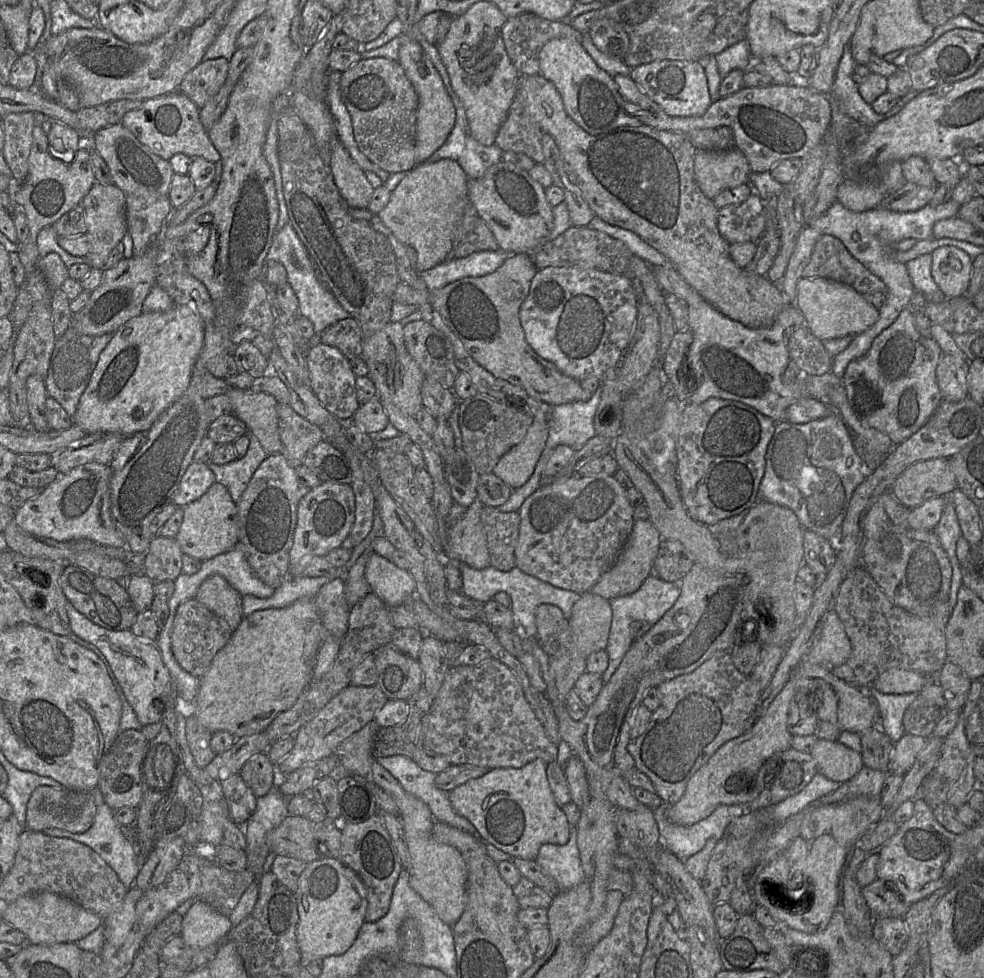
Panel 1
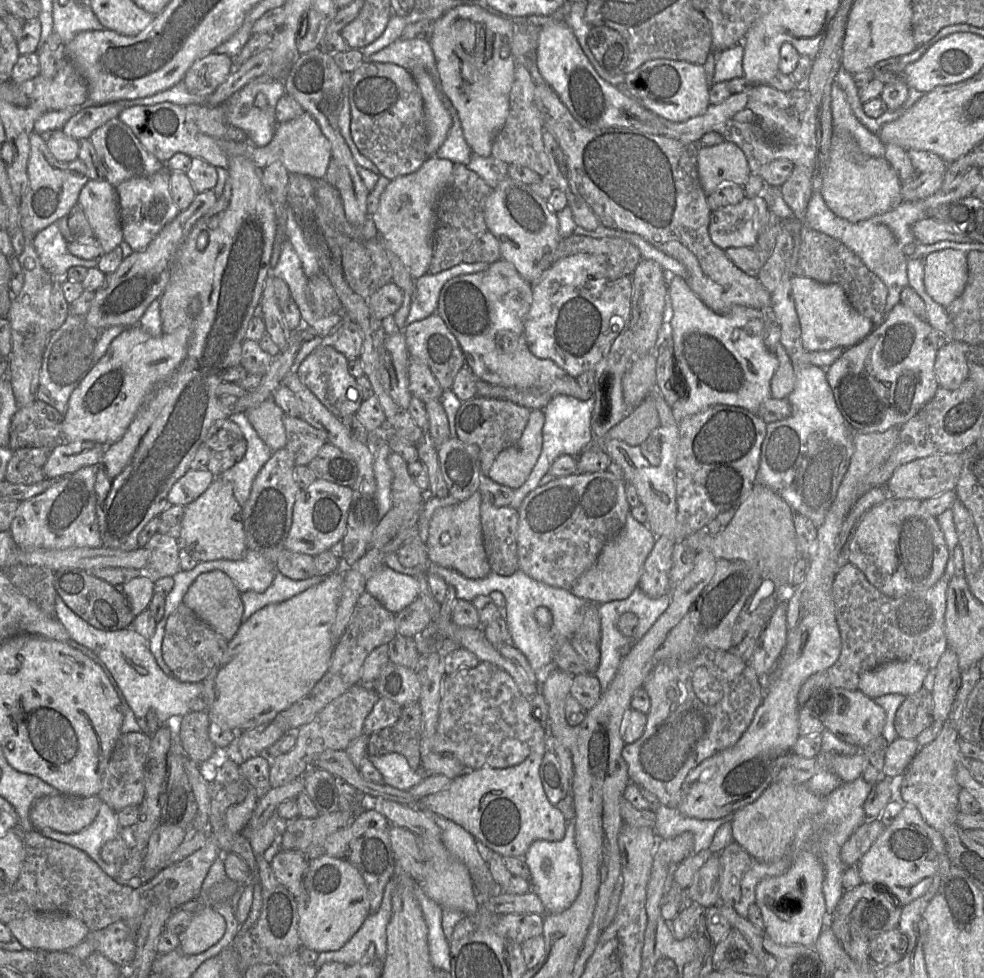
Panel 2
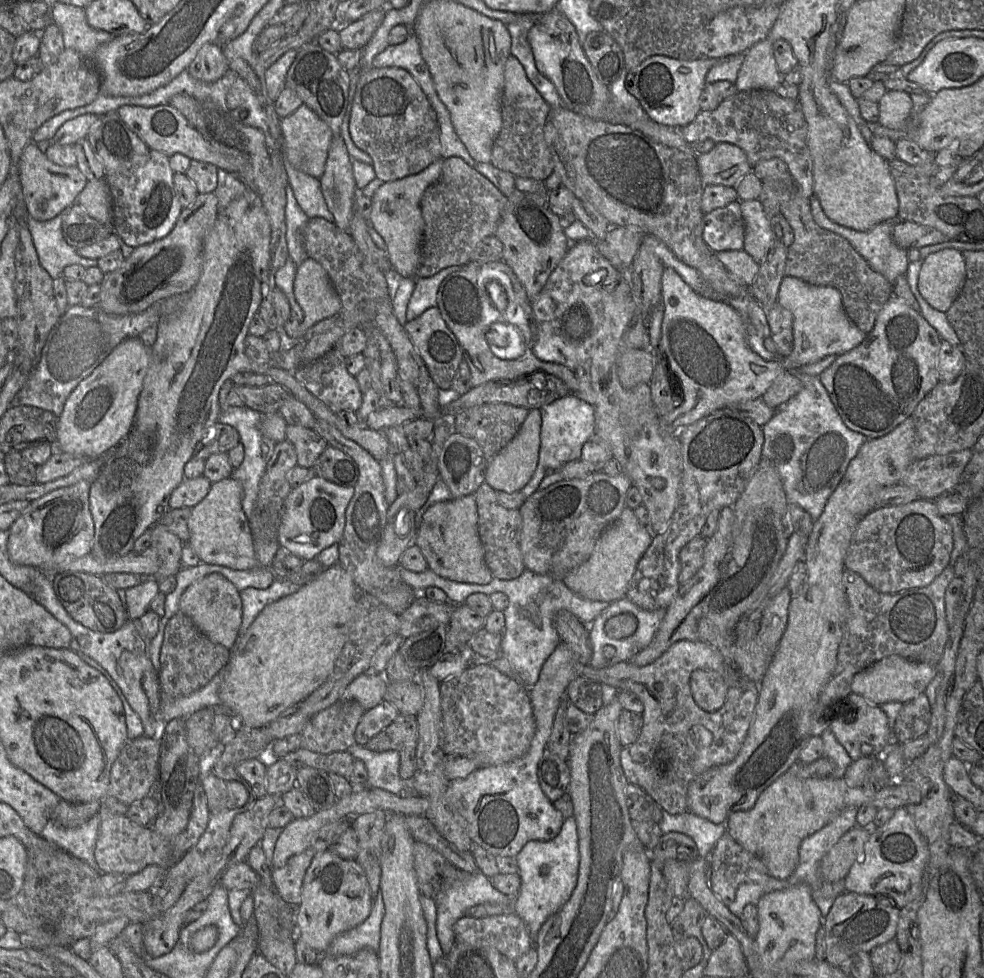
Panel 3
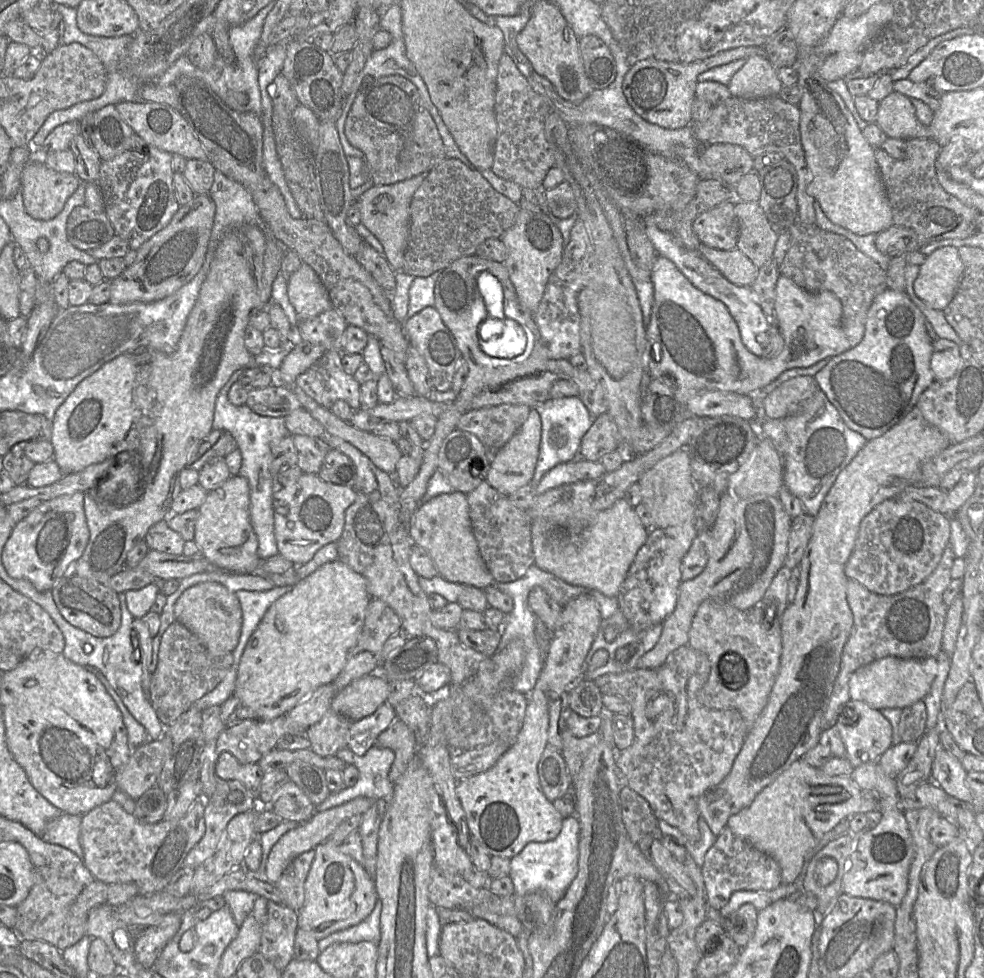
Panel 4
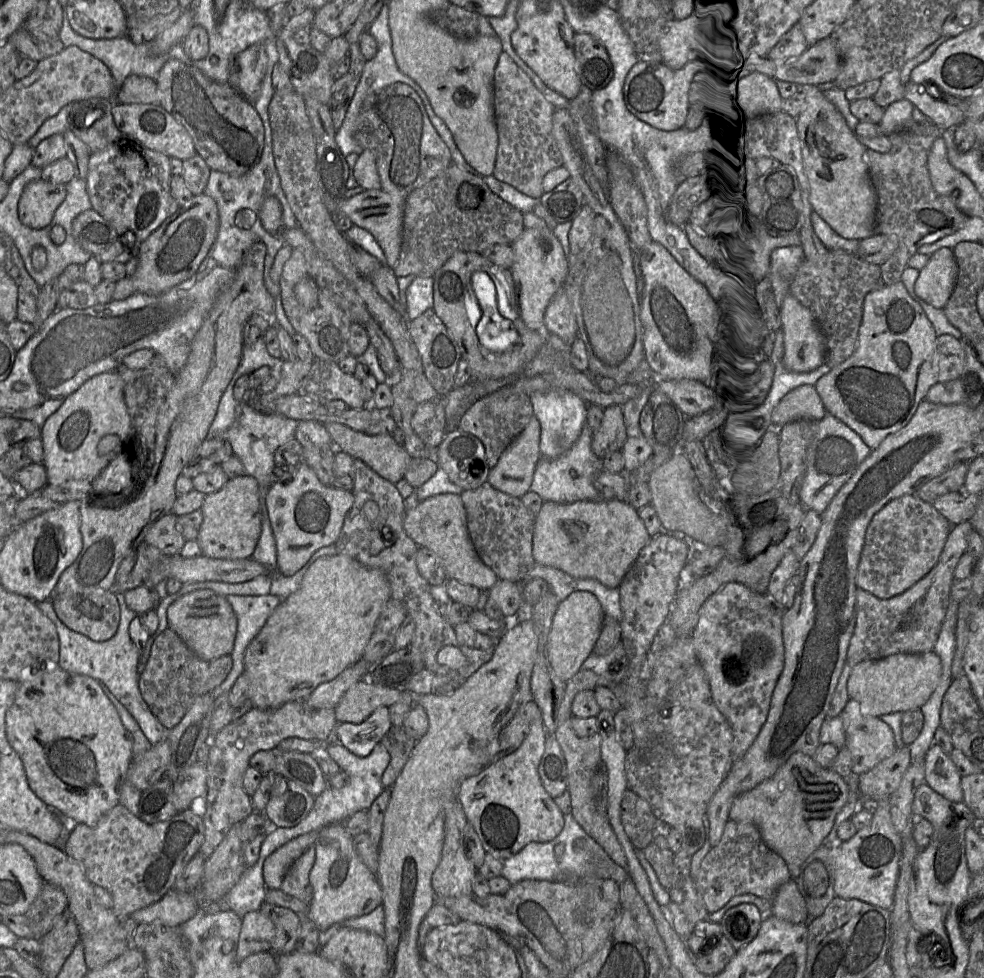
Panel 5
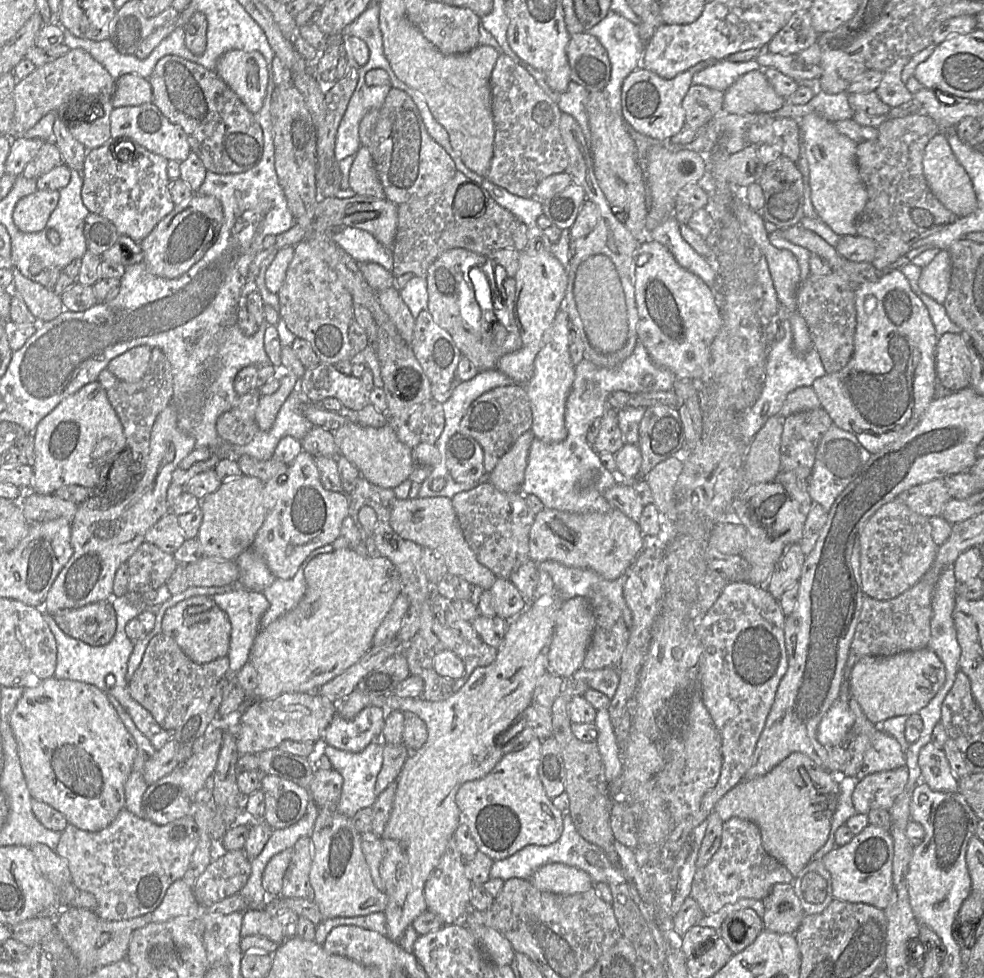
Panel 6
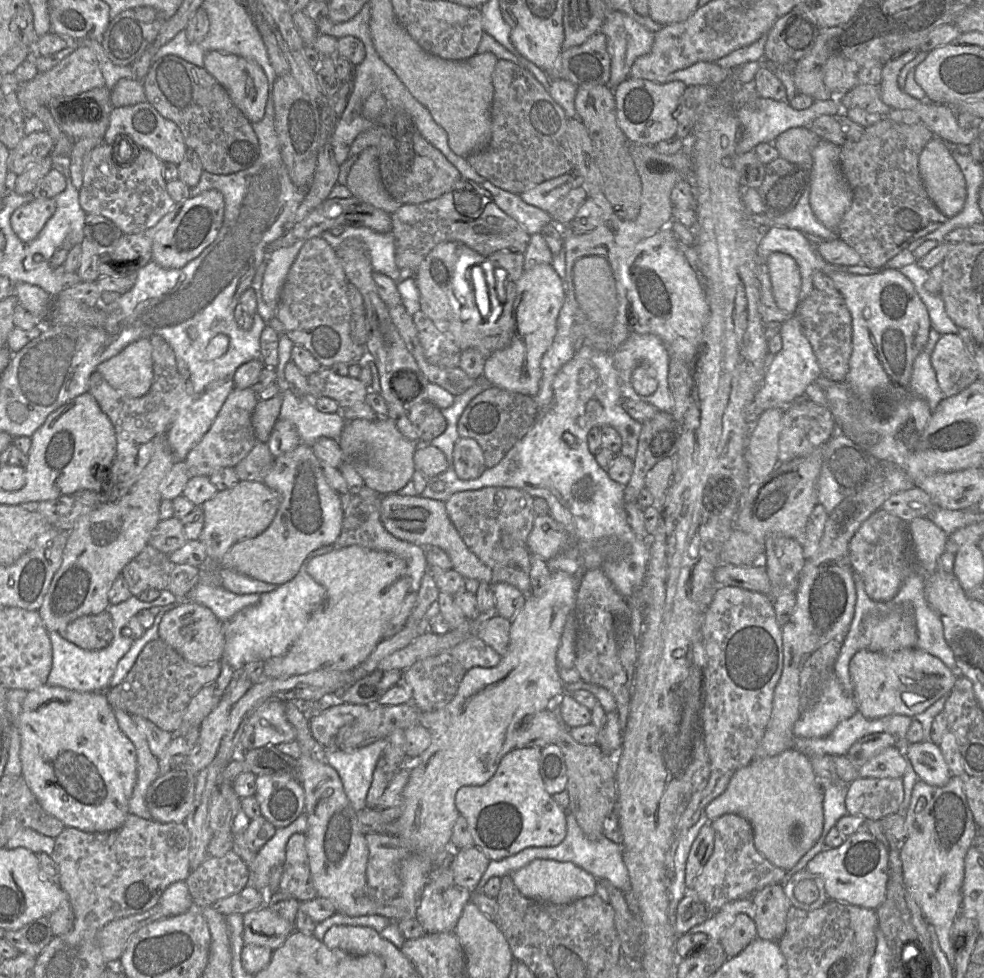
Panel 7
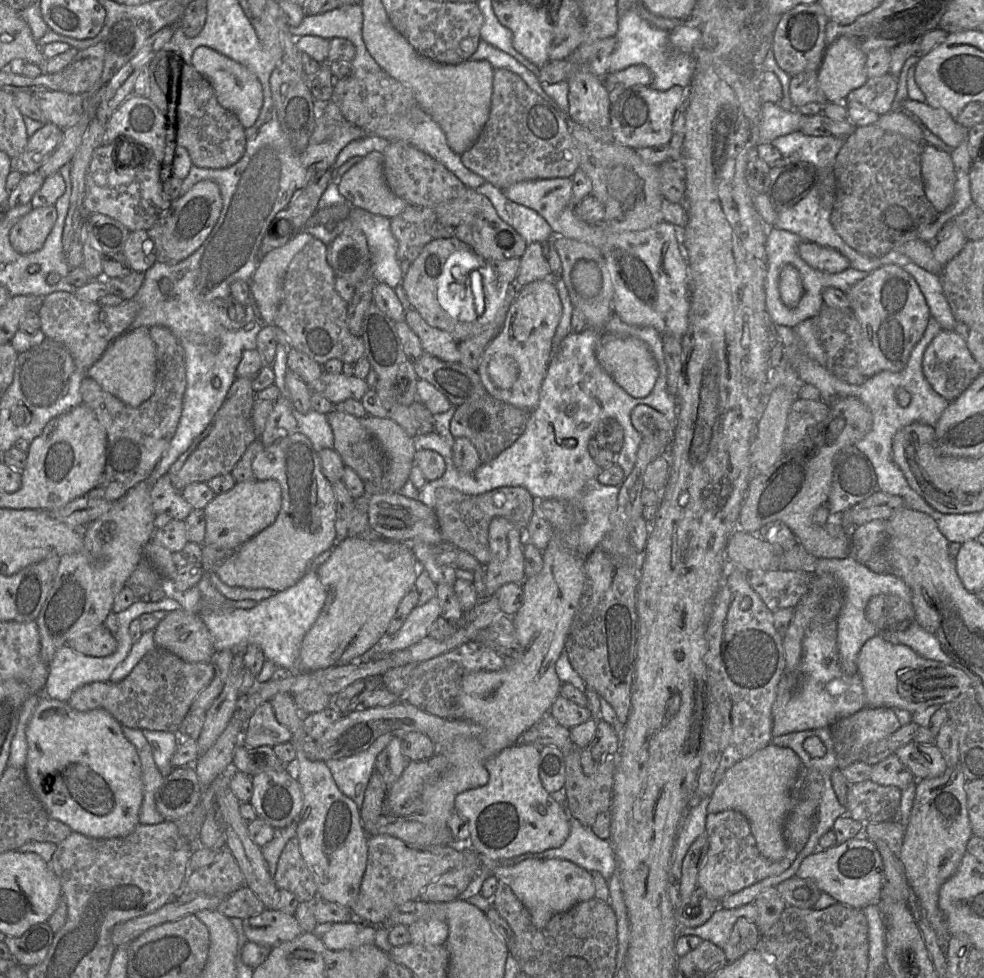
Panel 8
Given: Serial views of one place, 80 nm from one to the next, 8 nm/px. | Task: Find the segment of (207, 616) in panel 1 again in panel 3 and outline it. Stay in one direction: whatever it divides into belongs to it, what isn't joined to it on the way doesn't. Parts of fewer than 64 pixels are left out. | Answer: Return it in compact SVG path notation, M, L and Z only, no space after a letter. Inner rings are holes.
M178 611L166 625L160 650L160 700L174 700L201 689L222 671L229 658L229 649L212 642L188 616Z

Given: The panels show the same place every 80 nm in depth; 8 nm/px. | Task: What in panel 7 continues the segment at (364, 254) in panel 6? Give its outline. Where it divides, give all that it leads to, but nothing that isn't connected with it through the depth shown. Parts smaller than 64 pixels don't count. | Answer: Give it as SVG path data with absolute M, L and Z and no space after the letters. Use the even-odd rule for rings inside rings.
M344 226L341 239L336 243L327 242L335 251L346 240L360 241L368 252L373 272L379 272L396 281L400 269L395 263L395 243L392 231L378 233L367 227Z

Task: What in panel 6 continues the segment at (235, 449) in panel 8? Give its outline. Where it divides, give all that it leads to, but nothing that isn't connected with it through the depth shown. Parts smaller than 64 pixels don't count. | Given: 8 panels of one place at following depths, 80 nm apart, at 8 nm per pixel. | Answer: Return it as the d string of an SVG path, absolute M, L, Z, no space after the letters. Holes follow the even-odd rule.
M252 388L246 394L239 396L237 404L218 418L216 429L223 441L238 446L252 441L259 430L255 412L260 397L259 389Z

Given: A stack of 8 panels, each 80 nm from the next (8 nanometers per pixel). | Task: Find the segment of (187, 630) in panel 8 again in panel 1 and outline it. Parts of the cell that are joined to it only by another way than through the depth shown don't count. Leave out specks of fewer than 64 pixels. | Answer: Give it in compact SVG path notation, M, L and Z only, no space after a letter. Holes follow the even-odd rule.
M220 575L207 577L200 585L195 599L222 619L231 631L241 623L242 596Z

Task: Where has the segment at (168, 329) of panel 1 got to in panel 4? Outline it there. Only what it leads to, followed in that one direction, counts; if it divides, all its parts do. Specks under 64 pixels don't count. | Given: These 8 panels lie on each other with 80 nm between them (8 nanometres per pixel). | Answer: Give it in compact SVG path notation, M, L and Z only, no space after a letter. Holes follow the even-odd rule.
M135 353L122 354L84 379L58 408L52 419L54 460L64 474L117 458L131 444L125 440L133 425L133 388L138 365Z

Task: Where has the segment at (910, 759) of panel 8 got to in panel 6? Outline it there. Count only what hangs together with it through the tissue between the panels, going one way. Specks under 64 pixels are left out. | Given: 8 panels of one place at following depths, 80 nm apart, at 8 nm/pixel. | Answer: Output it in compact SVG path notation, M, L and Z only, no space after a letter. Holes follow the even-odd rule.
M931 741L924 745L918 755L921 781L937 792L959 791L959 779L951 771L944 751Z

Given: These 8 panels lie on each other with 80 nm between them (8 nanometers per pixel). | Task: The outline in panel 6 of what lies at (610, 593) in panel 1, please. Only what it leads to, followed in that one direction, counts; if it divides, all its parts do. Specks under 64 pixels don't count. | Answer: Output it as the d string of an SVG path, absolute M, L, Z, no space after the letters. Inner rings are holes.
M544 507L534 517L529 534L529 557L535 563L556 561L575 568L595 571L607 580L627 572L646 545L638 522L612 508L609 512L571 513Z

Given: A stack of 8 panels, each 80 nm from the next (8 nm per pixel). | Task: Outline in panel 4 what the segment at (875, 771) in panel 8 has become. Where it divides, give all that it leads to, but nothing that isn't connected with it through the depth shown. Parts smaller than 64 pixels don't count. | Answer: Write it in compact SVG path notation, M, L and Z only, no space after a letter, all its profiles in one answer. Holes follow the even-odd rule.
M850 699L841 709L835 724L846 749L846 758L852 768L864 763L876 762L892 746L892 729L890 723L879 710L863 701Z

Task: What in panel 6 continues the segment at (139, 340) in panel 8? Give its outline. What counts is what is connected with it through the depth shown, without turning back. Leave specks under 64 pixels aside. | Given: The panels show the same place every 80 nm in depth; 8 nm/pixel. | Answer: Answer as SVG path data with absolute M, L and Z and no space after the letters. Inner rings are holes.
M137 346L114 358L107 369L120 380L129 383L138 382L145 376L151 357L151 347Z

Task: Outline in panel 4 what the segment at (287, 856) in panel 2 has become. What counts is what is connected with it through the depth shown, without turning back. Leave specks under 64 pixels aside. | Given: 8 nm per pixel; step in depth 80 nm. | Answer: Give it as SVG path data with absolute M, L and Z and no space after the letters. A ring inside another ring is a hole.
M309 850L296 857L274 884L282 896L283 905L300 911L305 901L304 884L315 858L315 850Z

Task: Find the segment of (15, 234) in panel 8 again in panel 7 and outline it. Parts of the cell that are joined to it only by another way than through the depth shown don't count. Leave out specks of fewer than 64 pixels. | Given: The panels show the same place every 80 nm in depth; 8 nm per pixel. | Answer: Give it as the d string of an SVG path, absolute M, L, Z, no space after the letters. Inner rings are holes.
M34 198L14 210L10 220L12 230L22 242L31 242L38 237L55 210L55 198Z

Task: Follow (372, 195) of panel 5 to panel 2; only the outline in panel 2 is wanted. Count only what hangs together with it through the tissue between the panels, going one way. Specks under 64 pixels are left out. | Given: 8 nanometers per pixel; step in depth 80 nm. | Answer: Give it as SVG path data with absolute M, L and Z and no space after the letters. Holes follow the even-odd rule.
M430 156L421 167L390 181L379 198L379 207L373 220L385 248L399 257L414 279L428 272L433 256L433 236L436 224L436 203L449 186L454 163L448 159Z

